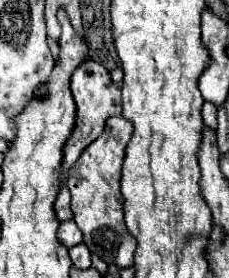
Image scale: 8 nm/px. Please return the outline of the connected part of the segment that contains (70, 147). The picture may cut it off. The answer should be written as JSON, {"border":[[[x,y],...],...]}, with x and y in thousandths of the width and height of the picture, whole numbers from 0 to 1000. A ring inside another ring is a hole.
{"border":[[[371,219],[354,227],[328,263],[310,270],[310,335],[336,378],[336,428],[328,428],[328,464],[301,486],[301,500],[275,522],[275,579],[266,579],[266,629],[258,651],[266,665],[293,658],[301,637],[301,601],[345,572],[354,543],[415,500],[441,486],[467,421],[493,414],[528,414],[528,327],[511,306],[493,306],[476,255],[415,219]]]}

